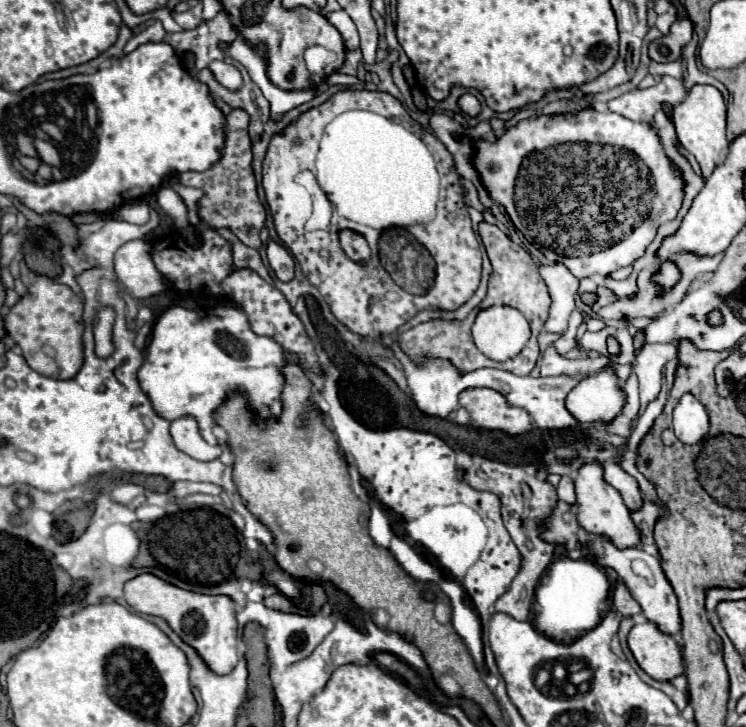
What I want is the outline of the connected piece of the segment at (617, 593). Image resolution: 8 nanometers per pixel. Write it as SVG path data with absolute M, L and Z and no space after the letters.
M620 582L614 586L612 590L612 604L614 608L624 614L624 616L634 616L634 614L640 614L640 604L630 596L628 588Z

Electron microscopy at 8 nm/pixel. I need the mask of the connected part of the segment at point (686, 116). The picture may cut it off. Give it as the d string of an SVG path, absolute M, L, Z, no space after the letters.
M694 86L688 92L688 98L672 109L672 122L676 128L678 142L686 148L692 156L696 156L702 176L708 178L712 170L722 162L722 152L728 148L726 140L726 104L722 94L712 86Z

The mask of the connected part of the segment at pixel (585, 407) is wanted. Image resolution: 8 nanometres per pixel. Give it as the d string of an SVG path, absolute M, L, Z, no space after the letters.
M612 364L580 380L566 396L566 410L578 422L610 424L622 412L624 404L626 394Z

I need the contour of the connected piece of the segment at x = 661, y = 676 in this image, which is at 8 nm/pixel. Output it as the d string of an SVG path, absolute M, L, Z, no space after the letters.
M654 622L634 624L628 634L628 646L638 666L654 680L672 680L684 672L678 642L674 636L660 632Z

